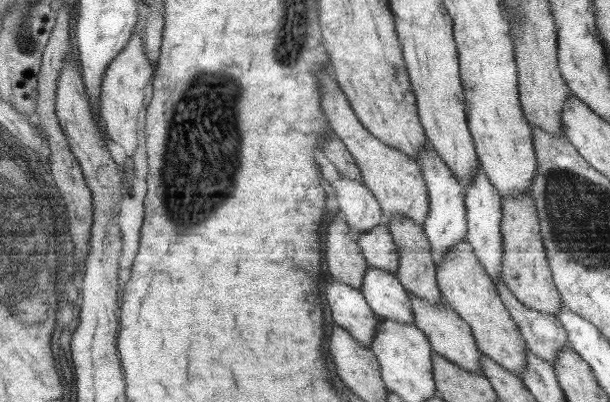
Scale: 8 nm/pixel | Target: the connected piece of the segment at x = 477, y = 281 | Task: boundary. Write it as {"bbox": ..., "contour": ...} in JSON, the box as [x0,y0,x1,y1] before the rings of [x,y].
{"bbox":[436,238,527,375],"contour":[[[467,238],[454,244],[452,250],[444,256],[444,260],[436,266],[436,280],[444,302],[471,326],[480,352],[498,362],[506,371],[522,375],[527,368],[526,341],[503,304],[495,282],[492,282],[486,268],[480,264]]]}

